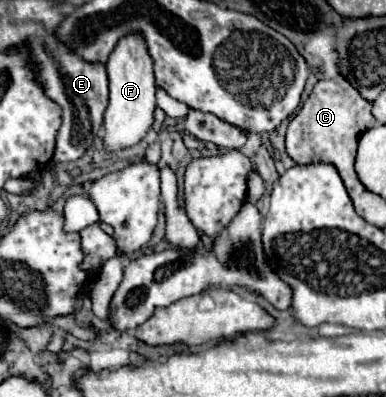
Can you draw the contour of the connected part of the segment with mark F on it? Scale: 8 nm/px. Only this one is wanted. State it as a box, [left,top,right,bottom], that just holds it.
[104,33,156,153]

